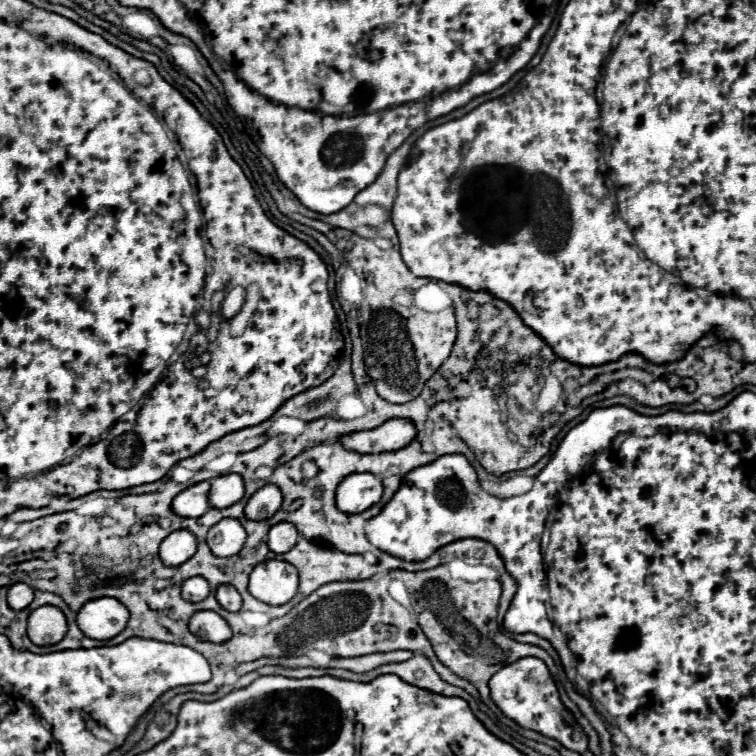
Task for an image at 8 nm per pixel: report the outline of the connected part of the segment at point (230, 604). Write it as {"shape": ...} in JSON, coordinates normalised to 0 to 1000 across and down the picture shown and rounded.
{"shape":[[[294,772],[288,775],[286,783],[286,794],[291,796],[291,802],[302,810],[315,810],[320,804],[320,788],[317,783],[312,783],[312,778],[307,778],[304,772]]]}

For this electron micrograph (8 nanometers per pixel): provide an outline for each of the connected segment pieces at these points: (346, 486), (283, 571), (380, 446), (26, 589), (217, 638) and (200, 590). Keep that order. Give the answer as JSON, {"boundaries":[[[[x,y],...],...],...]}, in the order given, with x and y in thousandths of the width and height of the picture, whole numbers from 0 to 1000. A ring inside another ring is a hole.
{"boundaries":[[[[463,627],[444,648],[444,669],[458,680],[474,680],[500,667],[505,653],[508,643],[495,627]]],[[[376,741],[347,743],[333,754],[328,780],[336,791],[352,799],[378,799],[394,780],[394,757]]],[[[519,553],[495,569],[466,571],[450,585],[460,595],[471,595],[479,601],[503,601],[503,598],[521,598],[540,590],[550,579],[553,569],[545,556],[540,553]]],[[[24,770],[11,778],[11,802],[16,807],[32,807],[40,802],[42,794],[45,794],[45,780],[37,772]]],[[[280,807],[259,810],[251,817],[251,836],[257,841],[262,841],[265,847],[275,847],[283,852],[294,852],[294,849],[307,844],[307,833],[304,833],[302,823]]],[[[267,762],[249,765],[241,772],[241,791],[249,796],[267,796],[278,786],[278,775]]]]}

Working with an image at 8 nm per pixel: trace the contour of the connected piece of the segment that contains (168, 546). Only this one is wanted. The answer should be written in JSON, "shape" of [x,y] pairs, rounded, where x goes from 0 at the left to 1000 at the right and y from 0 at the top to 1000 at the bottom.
{"shape":[[[233,701],[222,706],[212,720],[212,738],[220,749],[238,749],[259,733],[259,709],[249,701]]]}

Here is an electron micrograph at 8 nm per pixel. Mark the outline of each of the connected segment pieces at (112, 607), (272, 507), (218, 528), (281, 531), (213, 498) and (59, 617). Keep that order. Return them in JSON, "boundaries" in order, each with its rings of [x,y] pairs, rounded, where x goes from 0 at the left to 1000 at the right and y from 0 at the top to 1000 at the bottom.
{"boundaries":[[[[127,791],[114,796],[103,810],[106,833],[124,847],[146,847],[167,831],[169,804],[153,791]]],[[[349,640],[341,651],[336,651],[325,667],[325,685],[331,688],[352,688],[362,683],[373,669],[373,651],[365,640]]],[[[296,685],[275,701],[272,717],[286,735],[312,735],[325,717],[325,701],[312,685]]],[[[368,690],[357,698],[357,706],[354,706],[354,722],[360,730],[365,733],[376,733],[381,730],[389,720],[394,717],[394,704],[392,704],[392,696],[384,693],[384,690]]],[[[296,627],[280,635],[278,646],[278,669],[302,672],[320,661],[323,656],[323,635],[317,627]]],[[[53,802],[40,810],[37,844],[50,854],[77,852],[87,839],[87,815],[74,802]]]]}

